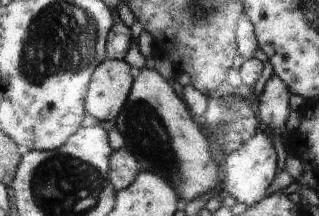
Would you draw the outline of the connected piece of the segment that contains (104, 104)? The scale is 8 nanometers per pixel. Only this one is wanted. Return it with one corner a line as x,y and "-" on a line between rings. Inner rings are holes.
103,60
91,76
87,114
99,122
113,122
127,104
127,92
131,92
129,66
123,60

